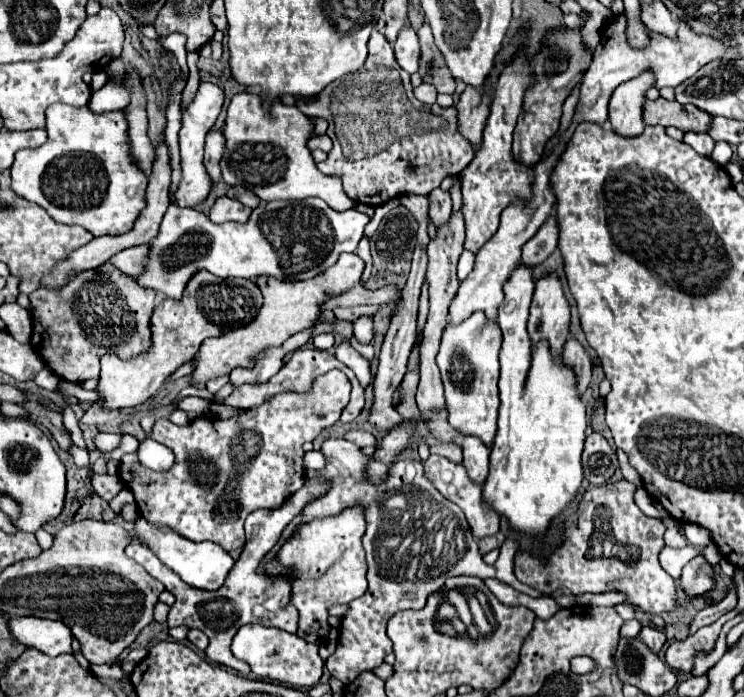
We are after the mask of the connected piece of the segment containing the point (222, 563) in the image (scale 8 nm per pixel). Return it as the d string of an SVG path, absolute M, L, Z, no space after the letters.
M139 518L135 522L135 528L137 528L137 538L141 542L145 542L163 560L165 566L169 566L173 572L177 572L181 576L181 580L185 580L193 588L219 590L225 584L227 574L235 566L235 560L231 558L231 554L213 542L191 542L173 530L155 528L145 518Z

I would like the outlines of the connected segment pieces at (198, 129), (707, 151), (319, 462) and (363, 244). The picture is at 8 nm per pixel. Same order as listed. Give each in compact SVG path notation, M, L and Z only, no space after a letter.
M201 82L191 104L185 106L183 110L183 126L179 130L179 148L181 148L181 182L177 186L177 190L173 192L173 198L175 198L175 204L177 206L187 206L187 208L193 208L201 202L207 200L211 188L213 188L213 182L205 170L205 164L203 164L203 142L205 142L205 136L207 132L213 128L221 108L223 108L223 102L225 102L225 94L223 90L217 86L217 84L211 84L211 82Z
M685 132L683 142L689 144L701 156L711 156L713 146L715 146L713 138L709 134L705 134L705 132Z
M307 452L307 454L305 454L305 468L307 468L307 470L319 470L319 468L323 468L323 466L325 466L325 456L323 456L323 452L317 452L317 454Z
M363 238L363 240L359 242L357 256L365 260L365 270L363 270L363 278L361 278L361 284L365 286L365 282L367 282L369 276L371 276L371 254L369 254L369 240L367 240L367 238Z

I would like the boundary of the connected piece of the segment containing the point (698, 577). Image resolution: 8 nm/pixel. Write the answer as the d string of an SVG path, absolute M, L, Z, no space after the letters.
M697 556L687 562L679 582L687 600L707 596L715 588L715 570L703 556Z

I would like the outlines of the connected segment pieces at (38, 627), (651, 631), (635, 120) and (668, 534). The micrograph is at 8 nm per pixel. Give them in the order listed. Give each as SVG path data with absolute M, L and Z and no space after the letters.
M9 618L9 630L17 644L35 648L49 656L71 652L71 630L63 622L45 618Z
M643 628L643 630L641 630L641 640L649 646L651 652L659 654L659 650L661 650L663 644L665 644L665 632L659 630L659 628Z
M643 72L641 76L621 84L619 90L613 92L609 102L609 122L619 136L635 138L645 130L641 114L645 104L645 92L651 86L653 86L651 72Z
M668 516L661 520L666 526L664 534L665 544L673 548L683 548L687 545L686 538L678 529L679 520Z

